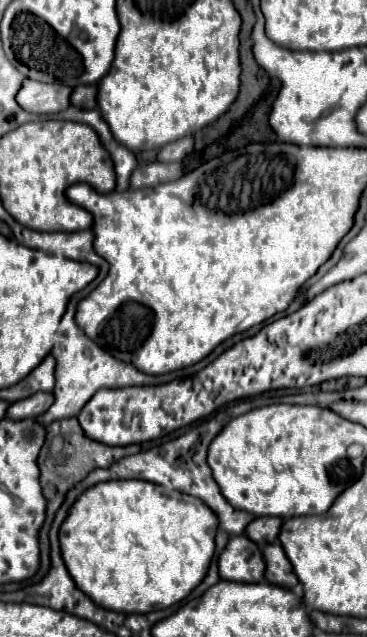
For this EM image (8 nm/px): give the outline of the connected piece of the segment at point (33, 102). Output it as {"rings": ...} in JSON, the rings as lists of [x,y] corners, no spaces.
{"rings":[[[24,80],[16,100],[26,112],[34,114],[54,114],[70,106],[70,88],[60,88],[60,84],[44,84],[36,80]]]}

